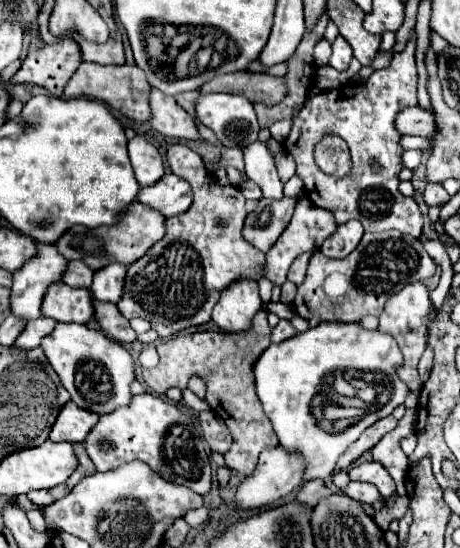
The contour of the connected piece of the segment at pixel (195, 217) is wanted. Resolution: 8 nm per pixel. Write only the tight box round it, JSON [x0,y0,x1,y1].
[117,144,265,338]

